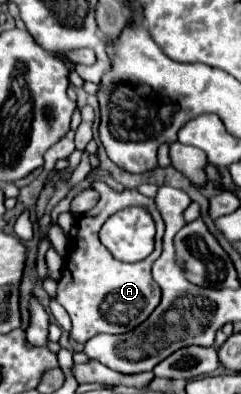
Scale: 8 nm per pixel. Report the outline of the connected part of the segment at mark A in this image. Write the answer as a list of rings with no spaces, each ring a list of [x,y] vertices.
[[[99,180],[93,182],[91,186],[101,194],[101,198],[97,206],[85,214],[85,218],[77,218],[77,236],[69,238],[69,254],[65,260],[65,268],[61,272],[61,280],[57,282],[57,294],[55,294],[55,300],[71,316],[73,322],[71,336],[83,344],[101,332],[123,334],[133,330],[135,326],[139,326],[143,320],[149,318],[149,314],[155,310],[155,306],[161,300],[161,288],[151,278],[153,252],[141,262],[127,264],[115,260],[107,252],[107,248],[99,242],[97,236],[99,228],[111,216],[111,212],[123,210],[127,206],[143,206],[153,216],[153,198],[147,198],[137,190],[127,190],[127,188],[123,192],[117,192]]]

